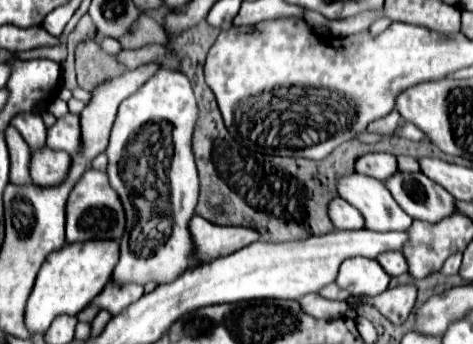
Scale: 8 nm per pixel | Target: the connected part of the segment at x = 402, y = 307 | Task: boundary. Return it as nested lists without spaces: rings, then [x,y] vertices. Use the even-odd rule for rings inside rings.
[[[398,285],[394,289],[386,289],[386,293],[380,293],[378,297],[356,296],[355,298],[351,296],[348,299],[349,304],[354,301],[378,307],[378,311],[388,321],[392,321],[394,325],[402,325],[414,307],[416,287],[414,285]]]

